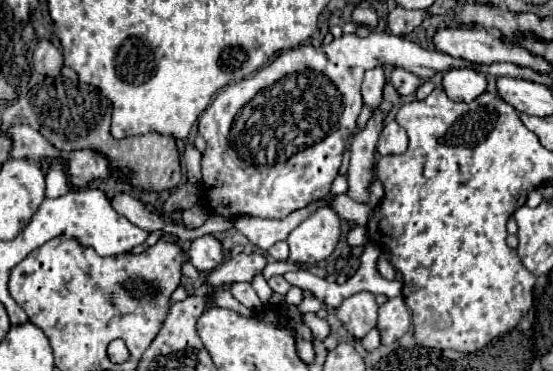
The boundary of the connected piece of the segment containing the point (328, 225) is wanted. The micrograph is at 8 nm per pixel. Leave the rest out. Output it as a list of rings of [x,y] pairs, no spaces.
[[[328,206],[318,208],[286,238],[290,246],[290,260],[296,264],[314,266],[334,252],[338,238],[340,238],[338,214]]]

